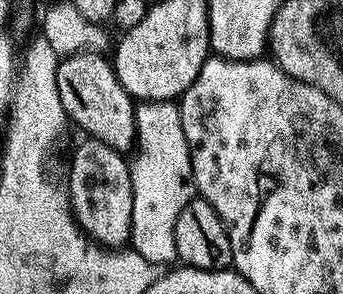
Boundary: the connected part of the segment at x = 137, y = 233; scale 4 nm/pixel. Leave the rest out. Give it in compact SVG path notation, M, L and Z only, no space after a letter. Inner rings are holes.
M146 100L134 107L137 139L131 149L131 234L129 244L147 262L158 266L174 263L175 221L183 206L195 198L191 154L183 134L181 109L171 100Z

